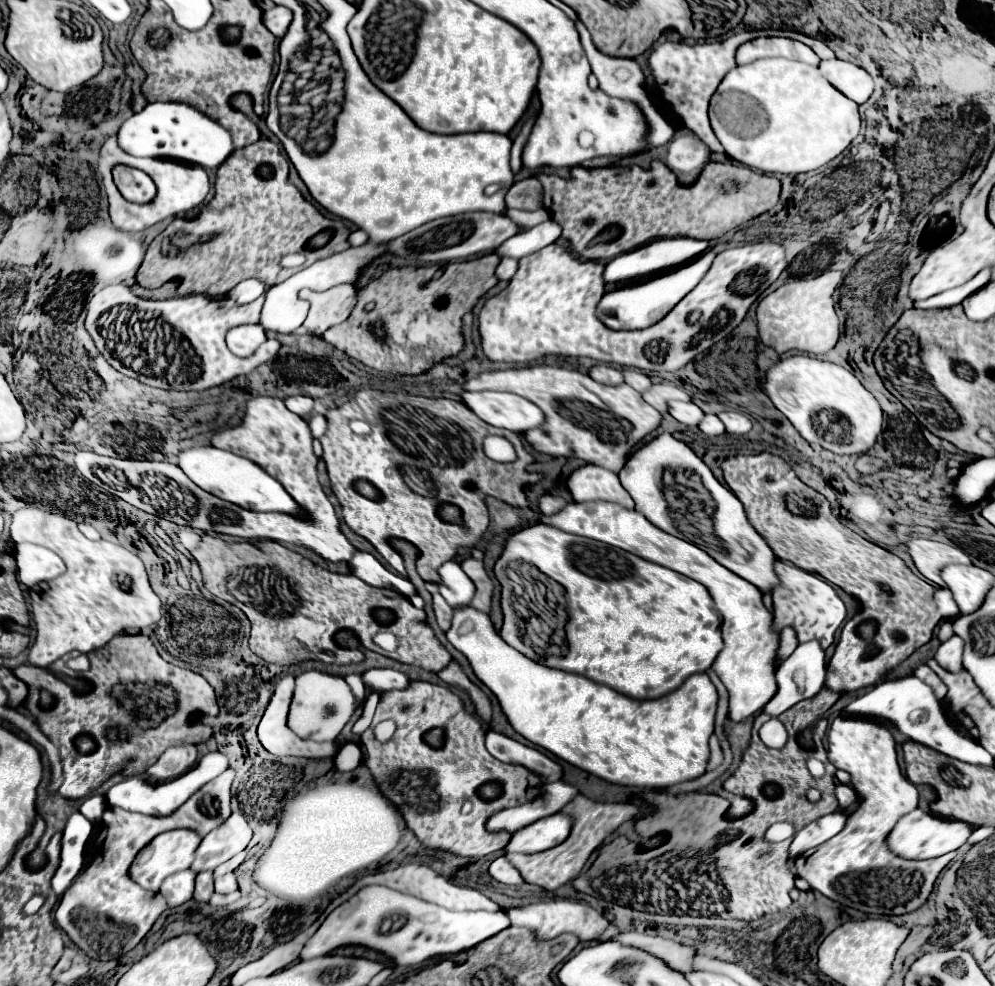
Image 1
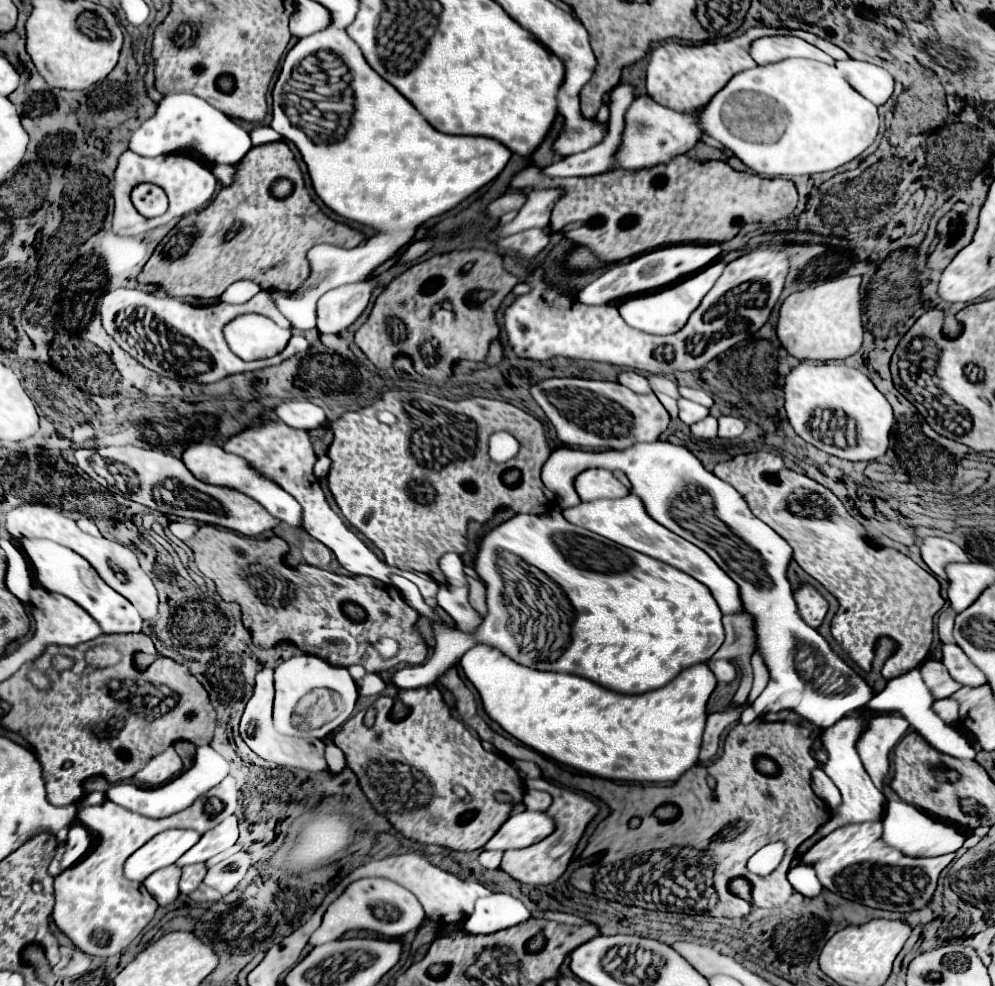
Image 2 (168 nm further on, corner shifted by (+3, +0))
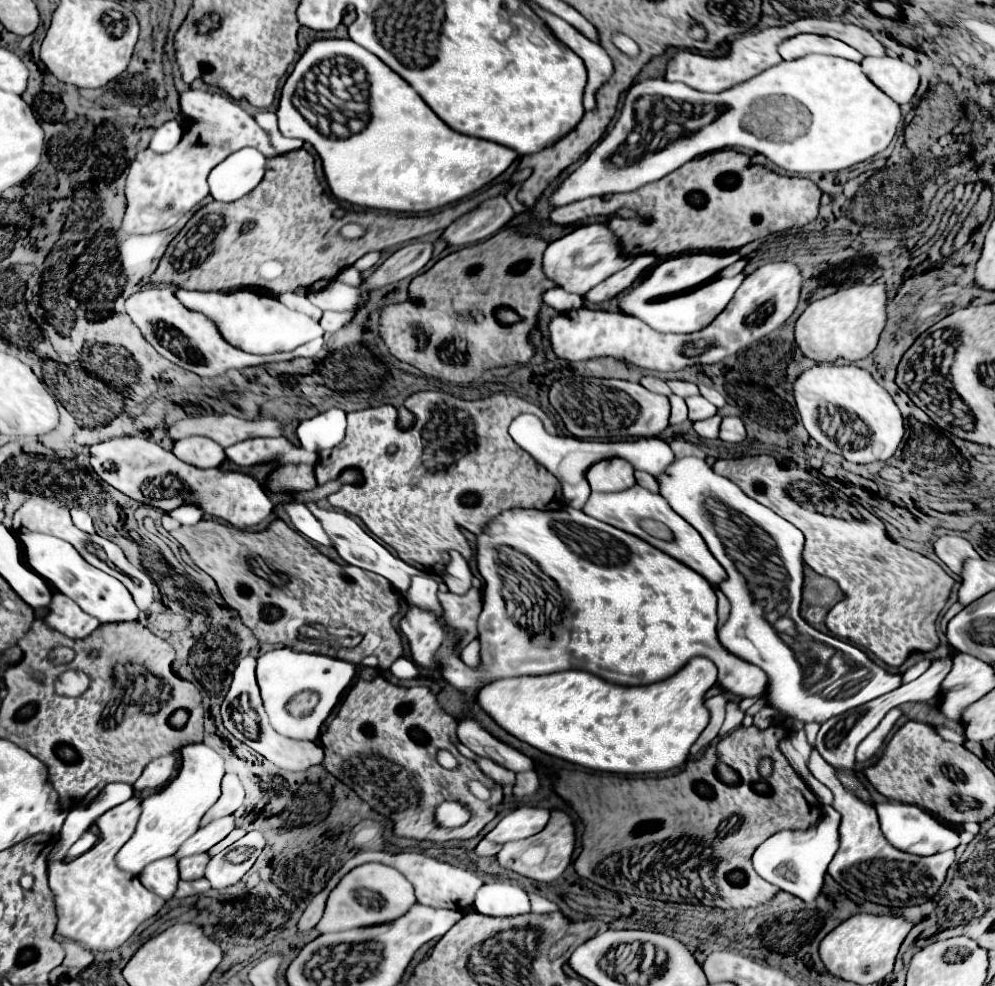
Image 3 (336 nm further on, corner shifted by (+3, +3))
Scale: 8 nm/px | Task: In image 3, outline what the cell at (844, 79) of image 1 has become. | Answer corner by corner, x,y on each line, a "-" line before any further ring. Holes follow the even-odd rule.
867,57
861,65
867,77
891,99
897,103
913,101
921,83
919,71
913,65
893,57

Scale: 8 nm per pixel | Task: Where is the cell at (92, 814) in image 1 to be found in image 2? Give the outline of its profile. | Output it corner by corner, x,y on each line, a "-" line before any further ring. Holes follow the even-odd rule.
91,792
91,794
83,796
75,806
77,806
77,810
81,810
81,808
85,808
85,806
99,806
99,804
103,804
103,802
105,802
105,794
103,794
103,792

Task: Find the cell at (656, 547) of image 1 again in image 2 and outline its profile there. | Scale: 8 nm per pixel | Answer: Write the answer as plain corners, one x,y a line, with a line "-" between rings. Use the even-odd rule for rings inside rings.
629,494
625,498
619,498
619,500
593,500
593,502
581,502
573,508
567,508
563,510
563,516
573,522
575,526
585,526
587,530
603,536
603,538
609,538
621,546
627,546
631,550
637,550
637,552
643,552
655,560
663,560
665,564
671,564
673,568
693,576
695,580
699,580
701,584
705,584
713,598
717,600
719,608
723,614
741,614
745,612
743,610
743,604
741,604
741,594
739,594
739,588
737,584
701,550
697,548
695,544
679,538
677,534
665,530
661,524
657,524
653,518
647,516
645,508
643,508
643,502

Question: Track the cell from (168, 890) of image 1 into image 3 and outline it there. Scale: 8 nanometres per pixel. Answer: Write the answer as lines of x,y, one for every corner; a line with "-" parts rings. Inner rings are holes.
165,857
165,859
157,859
155,863
149,863
139,873
139,881
153,893
161,895
163,899
171,899
171,895
177,889
177,883
179,883
177,859

